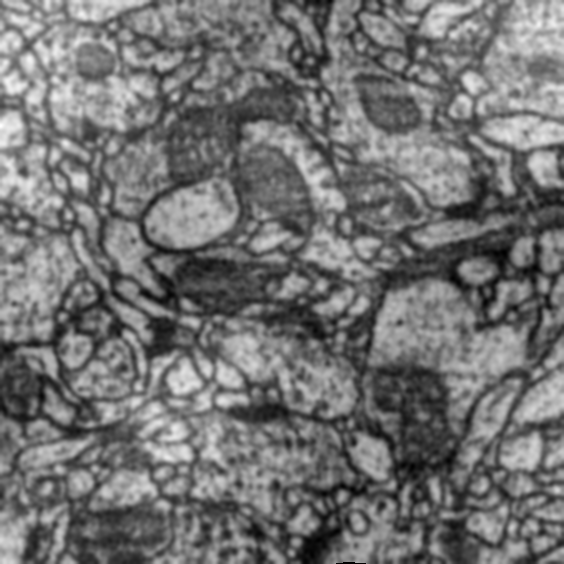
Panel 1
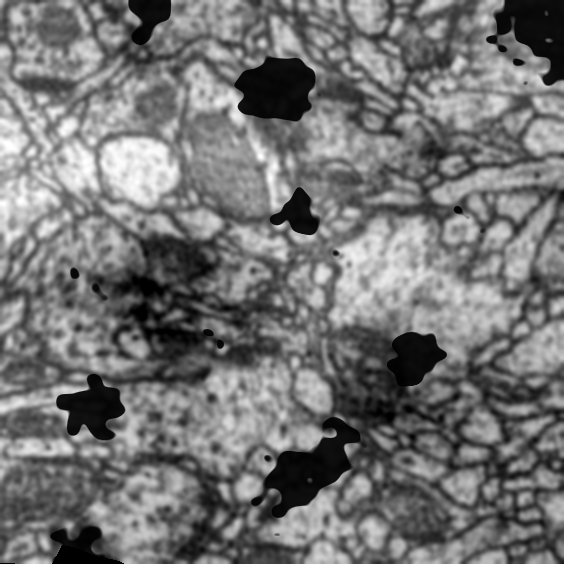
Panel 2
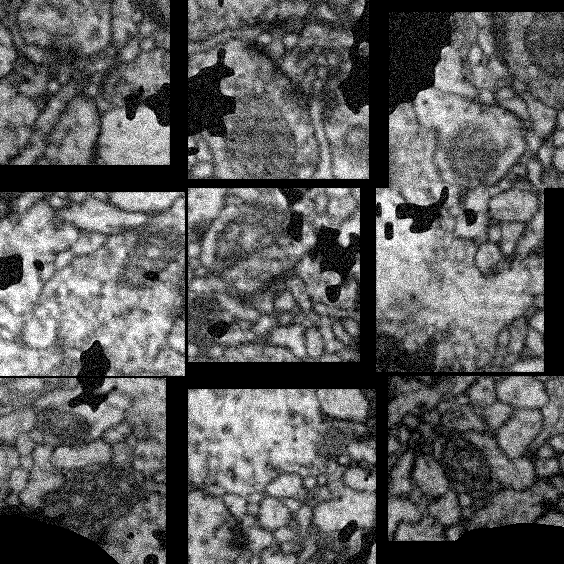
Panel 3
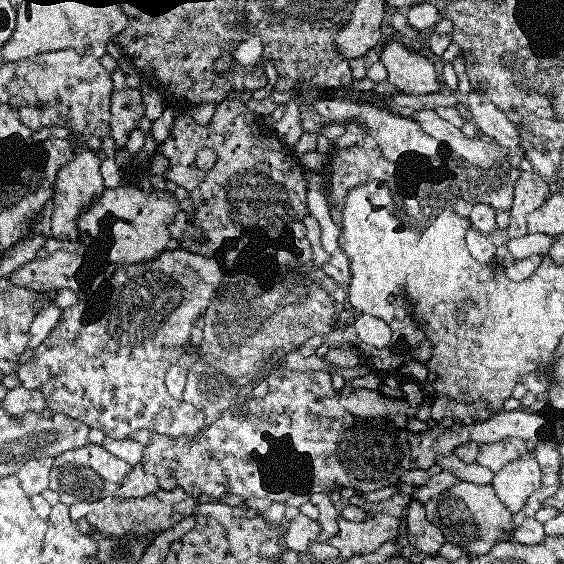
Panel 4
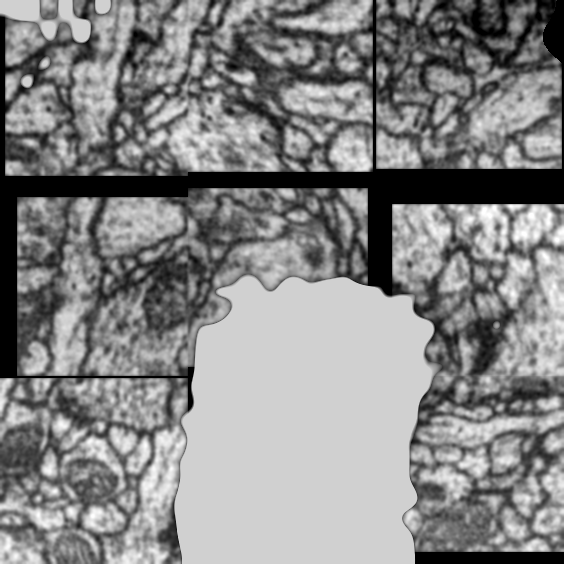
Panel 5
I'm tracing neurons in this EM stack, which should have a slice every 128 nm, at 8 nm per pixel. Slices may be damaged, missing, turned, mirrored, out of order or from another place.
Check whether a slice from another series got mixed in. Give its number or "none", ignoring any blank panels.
none

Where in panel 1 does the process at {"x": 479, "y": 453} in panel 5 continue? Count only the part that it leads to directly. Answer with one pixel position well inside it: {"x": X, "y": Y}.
{"x": 524, "y": 451}

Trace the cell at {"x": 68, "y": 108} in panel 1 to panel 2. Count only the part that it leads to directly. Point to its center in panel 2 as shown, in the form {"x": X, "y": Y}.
{"x": 55, "y": 45}

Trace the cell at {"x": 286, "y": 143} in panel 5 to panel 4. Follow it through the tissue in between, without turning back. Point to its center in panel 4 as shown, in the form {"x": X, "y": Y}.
{"x": 288, "y": 130}

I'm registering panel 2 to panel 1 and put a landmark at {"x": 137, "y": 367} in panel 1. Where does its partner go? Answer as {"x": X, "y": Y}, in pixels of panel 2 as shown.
{"x": 72, "y": 334}

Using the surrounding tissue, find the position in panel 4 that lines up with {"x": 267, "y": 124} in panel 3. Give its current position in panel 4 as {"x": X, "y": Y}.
{"x": 263, "y": 186}

